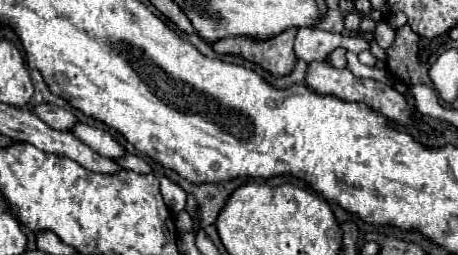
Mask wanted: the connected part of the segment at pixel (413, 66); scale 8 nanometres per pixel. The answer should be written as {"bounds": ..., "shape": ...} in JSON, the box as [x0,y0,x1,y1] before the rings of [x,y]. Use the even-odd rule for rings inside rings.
{"bounds":[387,25,429,85],"shape":[[[409,25],[405,29],[397,29],[395,43],[387,49],[387,65],[397,67],[397,79],[401,79],[407,85],[417,85],[417,83],[429,83],[429,73],[427,65],[421,65],[419,61],[419,35],[409,33]]]}

